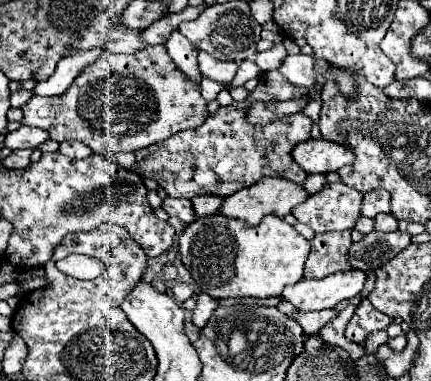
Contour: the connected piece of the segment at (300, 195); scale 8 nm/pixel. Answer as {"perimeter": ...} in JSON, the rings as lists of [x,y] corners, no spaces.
{"perimeter":[[[260,179],[258,183],[254,183],[252,187],[248,189],[240,189],[240,191],[234,191],[228,199],[224,199],[224,203],[220,205],[218,213],[224,215],[224,217],[230,217],[230,219],[240,219],[244,221],[246,225],[254,227],[260,223],[262,217],[266,215],[276,215],[276,217],[284,217],[288,215],[296,205],[304,203],[308,197],[308,193],[304,191],[304,187],[300,185],[294,185],[292,181],[286,181],[286,179]]]}

